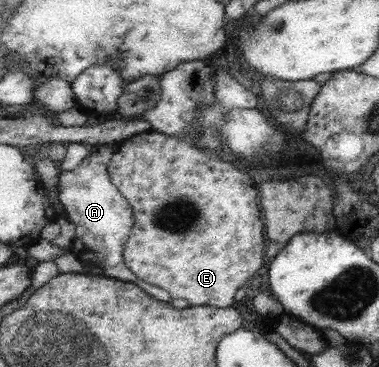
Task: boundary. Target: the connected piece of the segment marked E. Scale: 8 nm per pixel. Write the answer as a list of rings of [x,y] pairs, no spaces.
[[[144,131],[114,144],[112,149],[114,154],[111,157],[111,177],[115,177],[115,185],[119,185],[119,189],[123,189],[123,197],[134,207],[136,214],[135,227],[131,232],[130,239],[127,240],[125,249],[126,265],[143,281],[147,281],[150,286],[161,287],[165,292],[169,292],[172,299],[185,299],[191,306],[215,306],[218,308],[232,306],[235,303],[235,293],[263,265],[263,255],[265,255],[265,235],[263,235],[265,227],[261,221],[261,209],[257,205],[257,197],[261,194],[257,193],[257,189],[255,189],[257,181],[253,181],[253,175],[249,177],[247,173],[241,172],[233,162],[226,162],[221,158],[212,159],[203,150],[194,147],[188,137]]]

